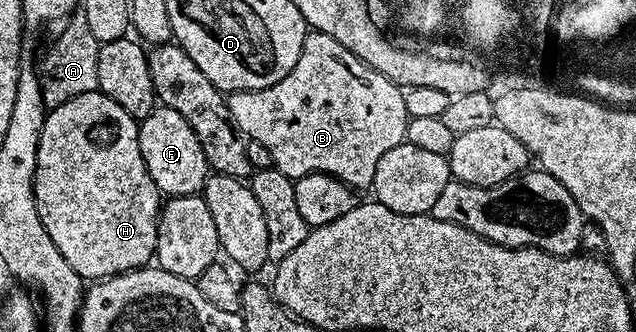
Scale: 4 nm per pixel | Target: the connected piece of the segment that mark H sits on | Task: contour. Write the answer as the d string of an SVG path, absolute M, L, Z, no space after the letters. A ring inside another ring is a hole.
M98 90L50 109L43 121L35 167L37 214L49 238L53 238L53 246L61 250L65 262L69 262L84 281L105 280L108 276L131 272L144 267L154 257L161 193L153 178L149 178L143 161L139 125L136 117L125 114L113 98Z

